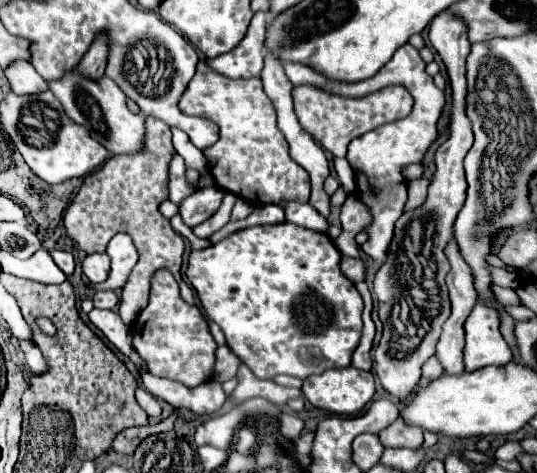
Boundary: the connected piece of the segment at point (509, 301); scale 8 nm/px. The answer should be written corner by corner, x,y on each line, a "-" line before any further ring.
492,283
492,295
494,299
500,303
500,305
514,305
514,303
520,303
518,295
512,291
512,289
506,289
506,287
500,287
496,283

